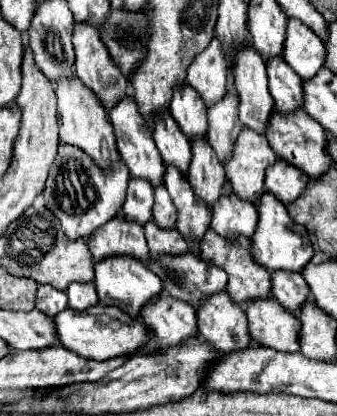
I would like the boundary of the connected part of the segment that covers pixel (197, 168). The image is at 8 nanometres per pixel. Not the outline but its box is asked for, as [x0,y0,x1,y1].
[187,139,225,207]

